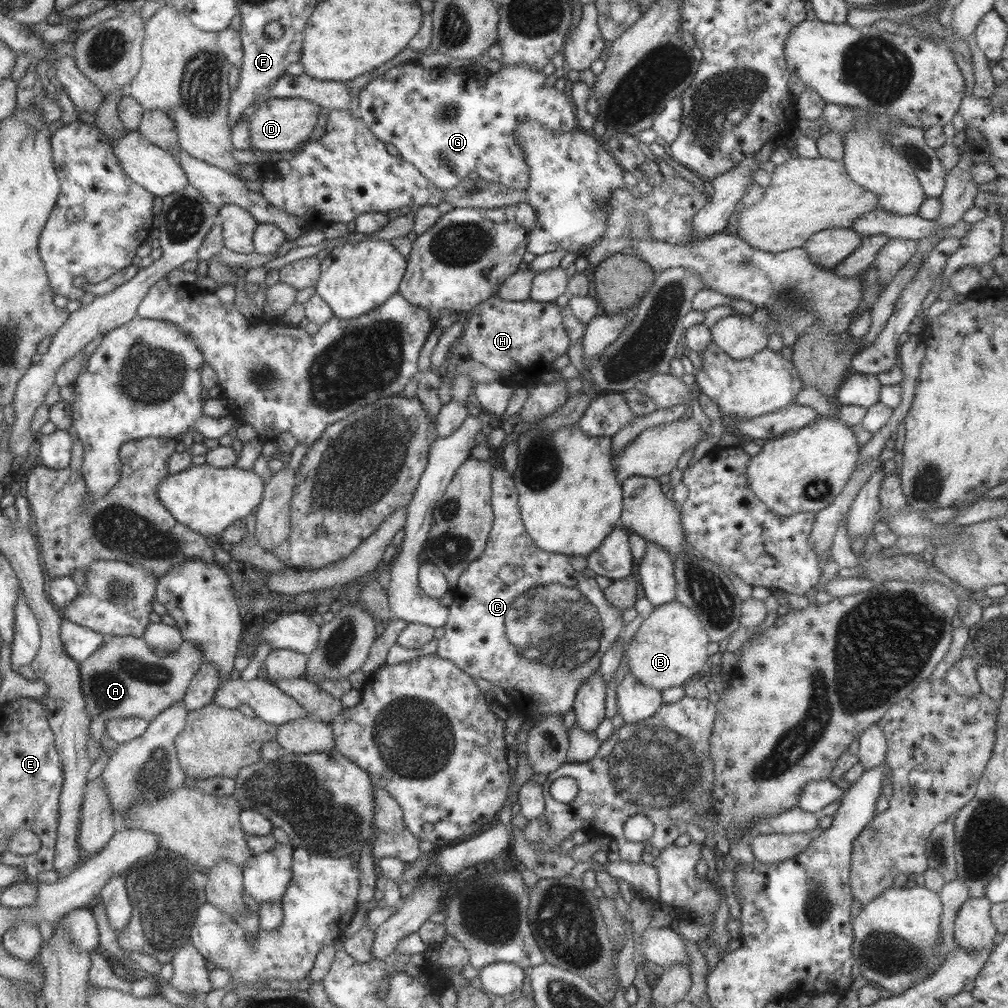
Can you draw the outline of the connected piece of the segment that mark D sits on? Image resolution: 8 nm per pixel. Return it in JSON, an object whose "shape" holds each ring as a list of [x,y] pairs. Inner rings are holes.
{"shape":[[[302,98],[267,99],[258,106],[249,119],[249,133],[253,149],[277,153],[293,152],[299,149],[316,126],[320,106]]]}

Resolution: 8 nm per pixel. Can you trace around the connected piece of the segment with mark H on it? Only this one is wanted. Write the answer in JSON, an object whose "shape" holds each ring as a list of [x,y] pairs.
{"shape":[[[495,294],[480,302],[469,315],[462,337],[462,344],[467,347],[467,358],[497,372],[505,384],[518,387],[537,384],[539,376],[553,371],[552,362],[568,350],[567,330],[556,303],[540,303],[530,298],[508,301]]]}

